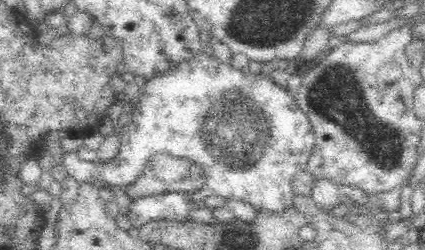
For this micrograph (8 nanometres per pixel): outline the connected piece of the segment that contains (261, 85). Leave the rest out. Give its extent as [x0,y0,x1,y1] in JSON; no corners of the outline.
[98,50,315,211]

